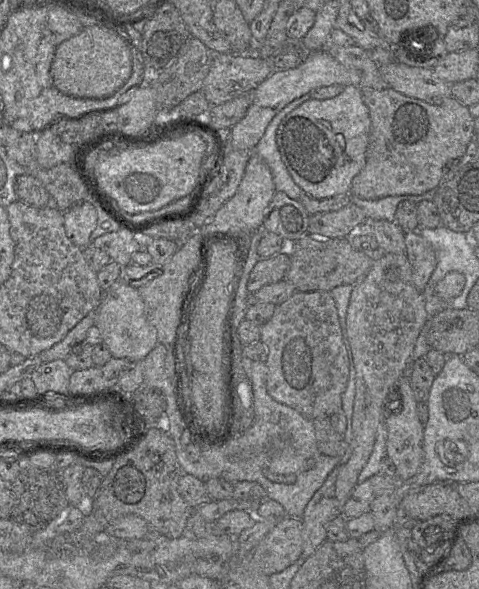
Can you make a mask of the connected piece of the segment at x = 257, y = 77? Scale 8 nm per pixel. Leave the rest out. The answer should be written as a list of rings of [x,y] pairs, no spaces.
[[[214,54],[214,59],[203,82],[202,90],[211,106],[220,105],[242,93],[254,90],[272,72],[272,60],[263,59],[258,54]]]

